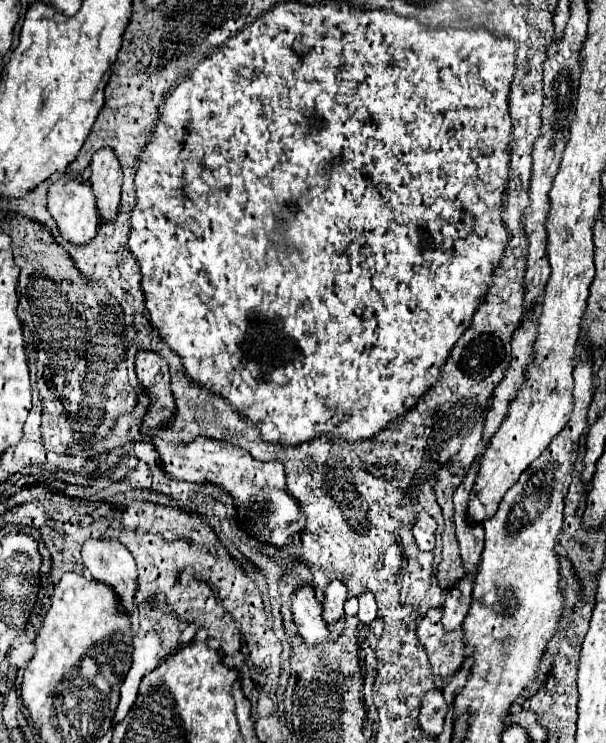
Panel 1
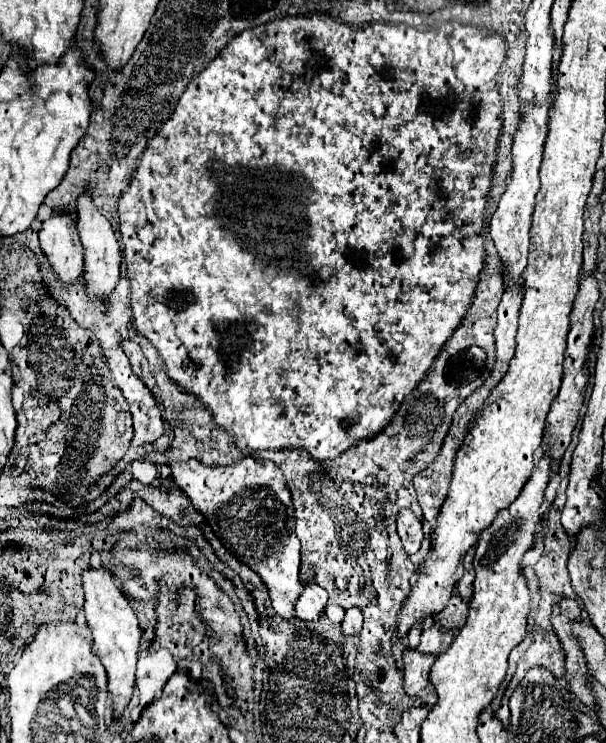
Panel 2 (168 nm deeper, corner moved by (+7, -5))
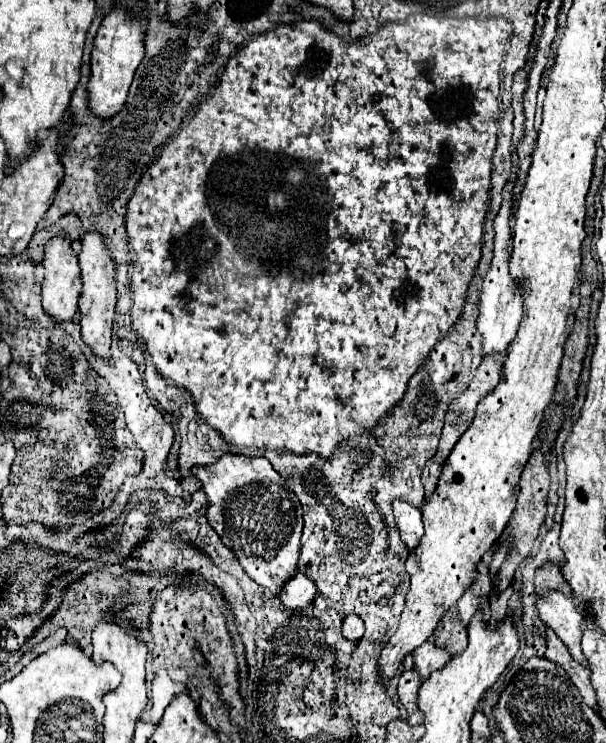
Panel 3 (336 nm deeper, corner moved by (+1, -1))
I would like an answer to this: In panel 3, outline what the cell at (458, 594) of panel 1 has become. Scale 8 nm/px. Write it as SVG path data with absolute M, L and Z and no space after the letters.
M432 641L420 645L414 653L412 653L412 659L414 659L414 669L418 669L418 675L422 681L426 681L430 677L430 673L434 671L440 671L448 661L450 661L450 655L444 653L442 649L436 649Z

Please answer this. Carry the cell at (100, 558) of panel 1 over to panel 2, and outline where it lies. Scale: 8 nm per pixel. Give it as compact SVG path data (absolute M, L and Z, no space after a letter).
M104 567L86 569L82 573L82 589L86 597L84 601L86 623L90 625L94 637L94 653L100 657L108 673L108 693L110 693L108 709L112 715L122 715L134 691L134 673L136 673L136 659L138 659L136 653L140 647L138 619L134 615L128 597L124 595L124 589L118 585L112 571L106 571Z

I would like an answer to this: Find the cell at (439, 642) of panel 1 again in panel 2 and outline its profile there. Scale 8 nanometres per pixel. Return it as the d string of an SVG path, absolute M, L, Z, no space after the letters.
M404 649L404 689L410 697L418 697L424 705L432 707L436 703L434 683L430 683L430 667L436 655L420 653L418 649Z

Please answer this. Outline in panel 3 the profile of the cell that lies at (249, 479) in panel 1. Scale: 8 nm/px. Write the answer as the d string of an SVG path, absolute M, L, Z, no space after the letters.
M226 453L208 467L194 467L192 473L202 481L204 493L208 495L206 519L210 527L234 551L248 577L278 595L282 585L294 575L298 563L302 533L302 507L298 497L264 457Z

